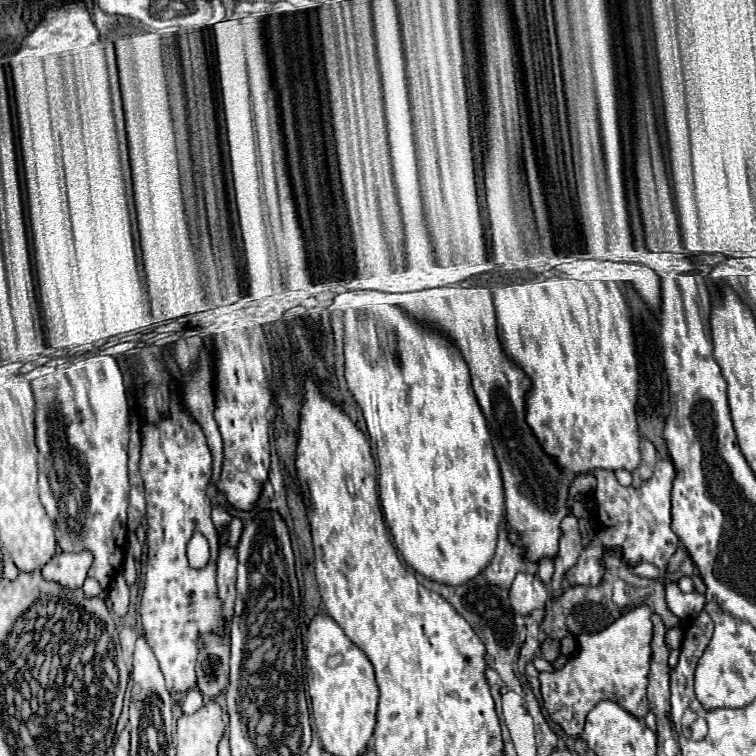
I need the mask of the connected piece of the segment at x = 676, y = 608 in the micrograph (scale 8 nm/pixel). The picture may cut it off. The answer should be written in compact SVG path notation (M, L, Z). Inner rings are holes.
M676 582L666 586L666 604L672 614L676 614L680 620L690 620L698 616L706 606L706 596L698 592L684 594Z

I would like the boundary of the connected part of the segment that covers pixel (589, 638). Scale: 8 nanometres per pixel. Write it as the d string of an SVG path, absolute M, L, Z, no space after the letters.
M636 606L634 610L622 614L606 630L596 634L582 634L578 638L576 654L566 662L562 670L540 674L544 706L550 718L560 724L566 734L580 736L584 730L586 714L600 700L618 702L636 718L644 718L648 714L646 684L652 658L650 642L654 636L652 614L654 612L650 606Z

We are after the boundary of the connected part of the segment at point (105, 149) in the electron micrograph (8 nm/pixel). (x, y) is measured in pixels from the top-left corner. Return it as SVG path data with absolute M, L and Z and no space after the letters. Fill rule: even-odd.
M66 2L54 10L48 10L44 16L44 22L22 40L19 50L10 58L10 68L12 68L12 78L14 78L14 98L16 98L16 110L18 110L22 162L24 162L30 224L32 224L34 252L36 252L36 270L38 270L38 282L40 282L40 296L42 296L48 344L56 350L76 348L76 346L90 344L96 340L108 340L118 334L128 334L128 332L140 330L140 328L148 328L150 324L154 324L154 318L150 314L150 294L148 294L146 270L144 270L138 226L136 226L128 148L126 148L126 138L124 138L122 110L118 104L120 94L116 90L116 84L110 82L110 68L106 66L104 44L98 40L98 30L96 30L86 6L82 2Z

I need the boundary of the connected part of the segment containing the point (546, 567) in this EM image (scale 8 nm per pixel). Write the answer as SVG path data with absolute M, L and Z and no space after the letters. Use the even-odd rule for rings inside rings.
M542 558L538 562L538 578L548 584L552 580L552 574L554 574L554 560L552 558Z

